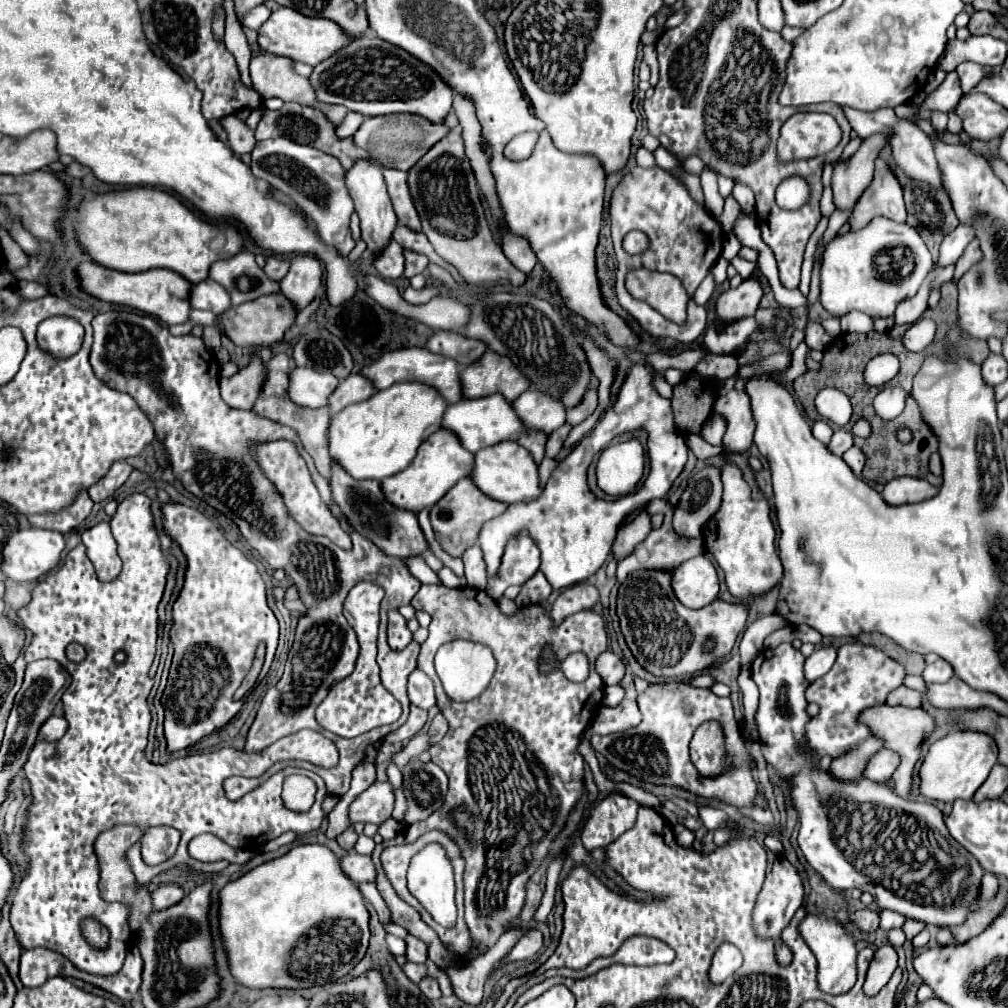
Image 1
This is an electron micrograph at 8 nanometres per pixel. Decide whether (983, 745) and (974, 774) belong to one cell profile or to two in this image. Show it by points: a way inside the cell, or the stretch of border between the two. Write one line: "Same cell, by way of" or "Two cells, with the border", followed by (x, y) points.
Same cell, by way of (977, 760)

